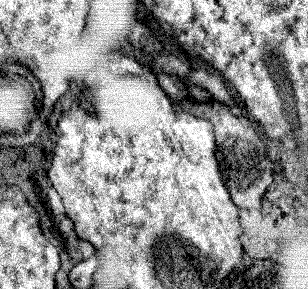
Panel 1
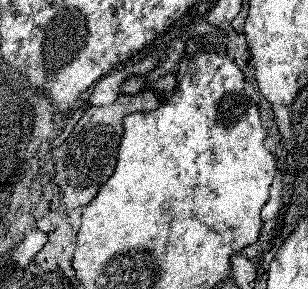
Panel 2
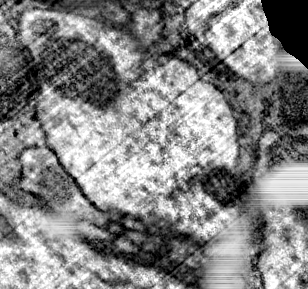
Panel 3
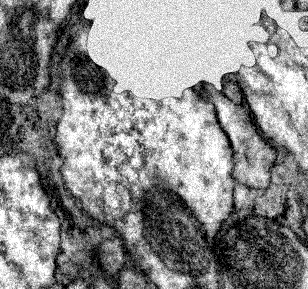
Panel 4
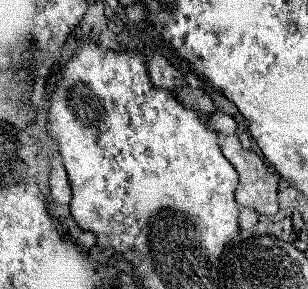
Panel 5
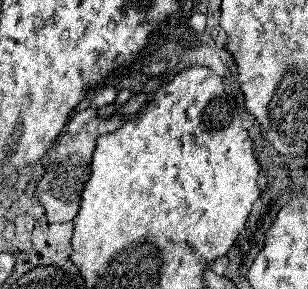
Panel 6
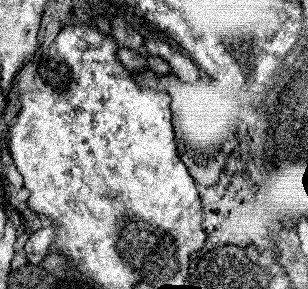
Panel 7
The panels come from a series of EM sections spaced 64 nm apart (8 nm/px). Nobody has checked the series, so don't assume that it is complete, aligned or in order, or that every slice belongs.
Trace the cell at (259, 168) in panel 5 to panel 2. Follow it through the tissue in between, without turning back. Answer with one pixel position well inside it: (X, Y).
(85, 160)

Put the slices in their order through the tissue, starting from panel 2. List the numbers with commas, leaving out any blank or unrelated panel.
2, 7, 1, 6, 3, 4, 5

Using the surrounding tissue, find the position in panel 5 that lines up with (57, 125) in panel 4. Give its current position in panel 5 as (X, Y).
(61, 161)

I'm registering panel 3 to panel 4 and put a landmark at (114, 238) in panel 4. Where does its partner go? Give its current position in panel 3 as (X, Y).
(140, 48)

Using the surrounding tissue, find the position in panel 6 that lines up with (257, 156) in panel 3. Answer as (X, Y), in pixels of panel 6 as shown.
(264, 125)

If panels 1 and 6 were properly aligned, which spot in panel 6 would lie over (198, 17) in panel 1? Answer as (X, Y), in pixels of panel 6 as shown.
(112, 32)

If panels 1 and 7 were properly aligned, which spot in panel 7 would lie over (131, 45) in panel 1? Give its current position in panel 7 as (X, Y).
(93, 17)

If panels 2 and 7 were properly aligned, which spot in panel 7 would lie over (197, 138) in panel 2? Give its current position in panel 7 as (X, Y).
(91, 111)

